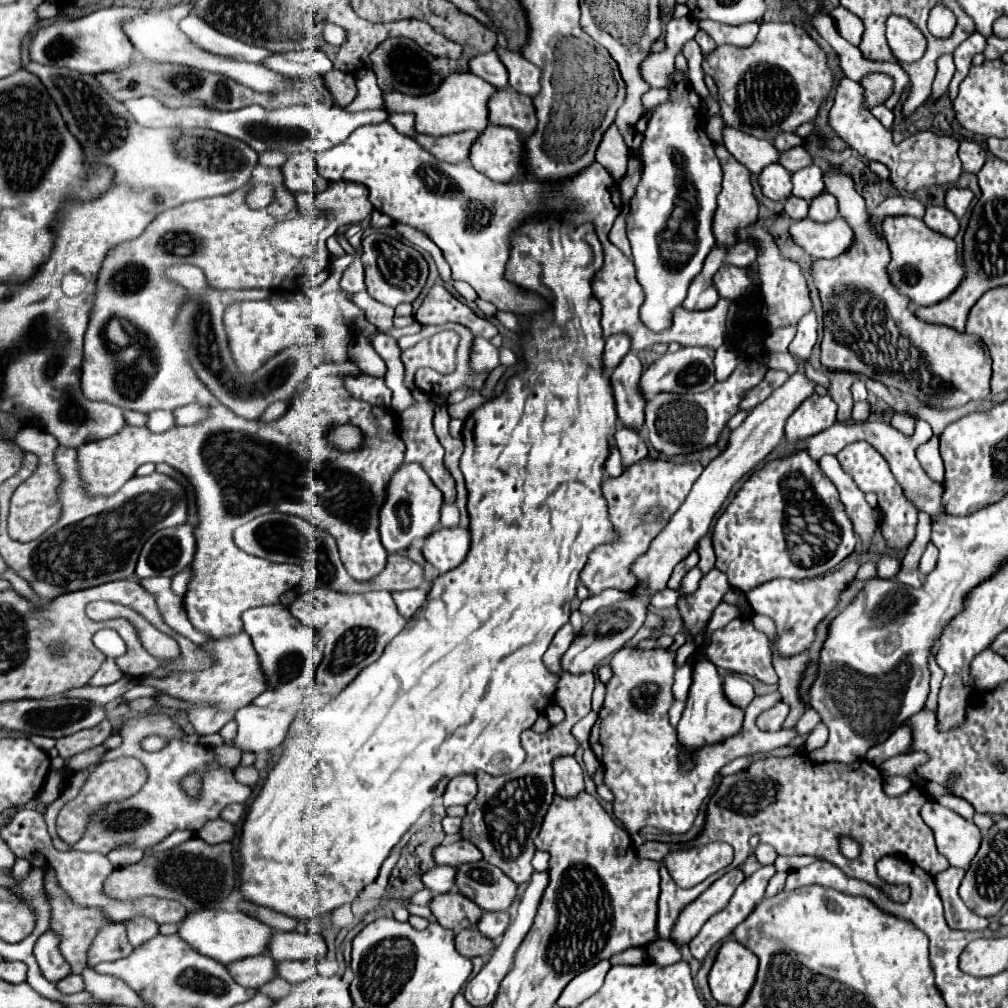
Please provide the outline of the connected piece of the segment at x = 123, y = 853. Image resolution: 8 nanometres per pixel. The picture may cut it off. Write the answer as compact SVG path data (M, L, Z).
M130 845L118 847L118 849L108 853L108 859L112 861L114 867L126 867L126 865L130 865L134 861L140 861L142 857L144 857L144 851L136 849L136 847L130 847Z

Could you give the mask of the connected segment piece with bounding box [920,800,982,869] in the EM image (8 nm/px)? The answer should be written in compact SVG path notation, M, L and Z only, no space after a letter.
M932 800L922 807L920 815L934 831L936 849L950 861L950 865L968 869L982 841L980 829L972 821L966 821Z

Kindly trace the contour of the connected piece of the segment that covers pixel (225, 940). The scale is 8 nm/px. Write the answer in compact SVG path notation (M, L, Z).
M202 909L196 913L188 913L188 917L180 923L180 937L188 941L190 947L194 947L198 953L212 957L220 961L222 965L262 955L268 951L272 929L268 925L262 925L258 919L240 913L240 911L218 911L218 909Z

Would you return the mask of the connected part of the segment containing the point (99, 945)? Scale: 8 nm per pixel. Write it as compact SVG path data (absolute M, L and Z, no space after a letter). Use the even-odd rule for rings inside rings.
M122 923L106 925L88 951L88 965L96 967L102 961L116 961L126 957L130 951L134 951L134 947L126 937L126 927Z

